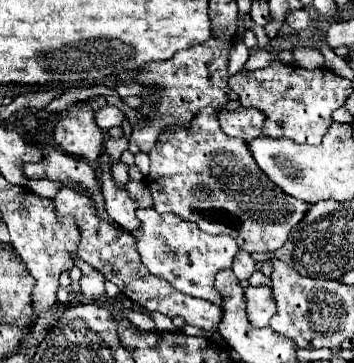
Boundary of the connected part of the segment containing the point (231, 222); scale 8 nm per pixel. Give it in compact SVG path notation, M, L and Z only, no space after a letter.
M212 108L200 110L196 118L182 128L172 128L170 134L164 134L150 156L150 174L146 184L152 190L156 212L172 212L182 220L196 222L200 230L208 234L226 234L236 240L236 244L246 252L276 252L280 244L286 242L290 230L304 218L308 212L306 202L284 194L270 178L256 166L250 156L246 142L242 138L230 138L220 130L218 112Z

